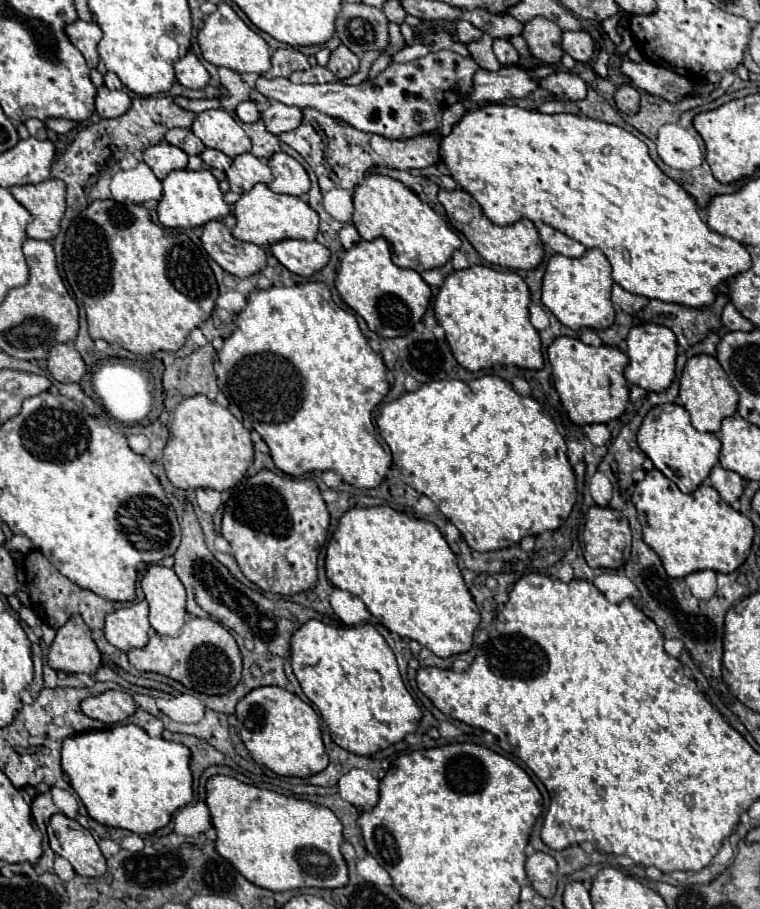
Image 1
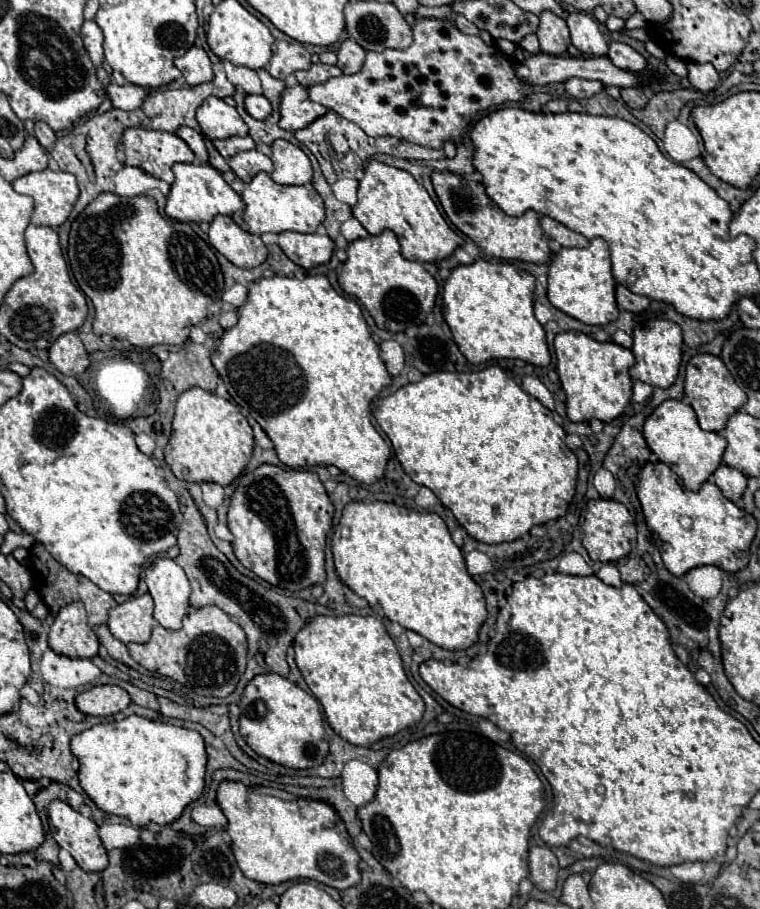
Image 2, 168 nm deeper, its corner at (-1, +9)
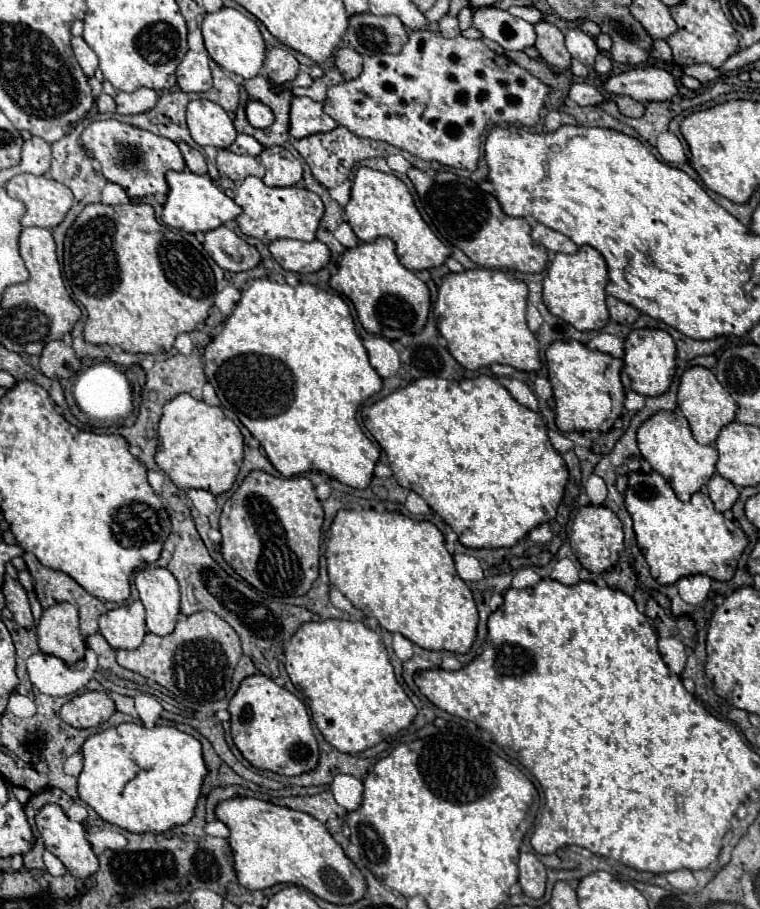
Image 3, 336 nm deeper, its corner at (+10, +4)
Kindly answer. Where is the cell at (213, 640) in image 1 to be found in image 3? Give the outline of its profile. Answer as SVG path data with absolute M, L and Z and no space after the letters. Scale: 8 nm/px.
M210 610L194 612L190 616L180 616L174 632L170 636L156 636L148 632L144 642L136 650L116 650L116 660L120 666L142 674L170 690L174 696L208 704L222 700L230 688L230 674L242 656L240 638L234 628Z

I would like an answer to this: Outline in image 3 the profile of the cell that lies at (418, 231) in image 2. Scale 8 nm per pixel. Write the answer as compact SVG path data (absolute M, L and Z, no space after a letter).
M358 168L352 182L350 202L344 208L346 222L352 226L354 234L364 242L374 242L378 236L386 236L396 244L396 254L402 266L408 270L428 270L444 264L450 256L450 248L444 246L430 226L422 220L420 212L414 206L414 198L408 192L408 186L394 174L384 174L372 168Z

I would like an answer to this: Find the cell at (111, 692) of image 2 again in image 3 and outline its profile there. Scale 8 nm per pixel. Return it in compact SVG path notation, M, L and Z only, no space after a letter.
M84 692L68 700L60 716L74 728L92 728L106 722L114 712L114 700L106 692Z

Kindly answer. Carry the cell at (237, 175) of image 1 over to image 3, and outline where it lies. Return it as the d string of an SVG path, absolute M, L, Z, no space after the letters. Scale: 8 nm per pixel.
M220 150L216 156L216 168L220 174L228 176L232 182L240 184L246 176L264 176L264 166L248 154L234 154L230 150Z

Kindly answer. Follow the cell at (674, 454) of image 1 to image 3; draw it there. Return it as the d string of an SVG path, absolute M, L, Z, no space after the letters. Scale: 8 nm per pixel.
M670 410L656 412L638 428L636 438L638 438L638 448L642 452L642 458L652 466L652 470L662 474L672 484L676 496L682 502L686 502L694 492L700 492L702 486L716 472L716 460L718 460L716 448L698 444L692 438L688 420L676 412Z

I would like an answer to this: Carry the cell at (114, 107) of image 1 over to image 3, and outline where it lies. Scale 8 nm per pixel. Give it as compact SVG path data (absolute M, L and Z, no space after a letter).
M138 88L136 92L118 92L116 96L116 112L118 114L140 114L154 108L158 94L150 88Z

